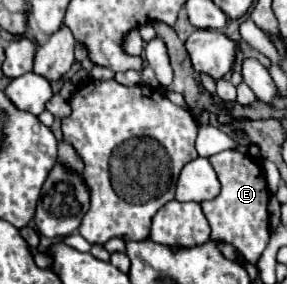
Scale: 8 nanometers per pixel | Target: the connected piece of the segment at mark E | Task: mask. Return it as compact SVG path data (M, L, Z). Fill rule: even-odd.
M227 149L221 153L215 153L209 157L219 183L221 183L221 193L211 199L203 201L203 213L211 225L211 237L213 241L227 241L233 243L241 257L245 261L257 263L259 255L269 243L269 213L267 213L267 199L269 199L269 189L265 181L265 171L263 167L253 161L251 155Z

